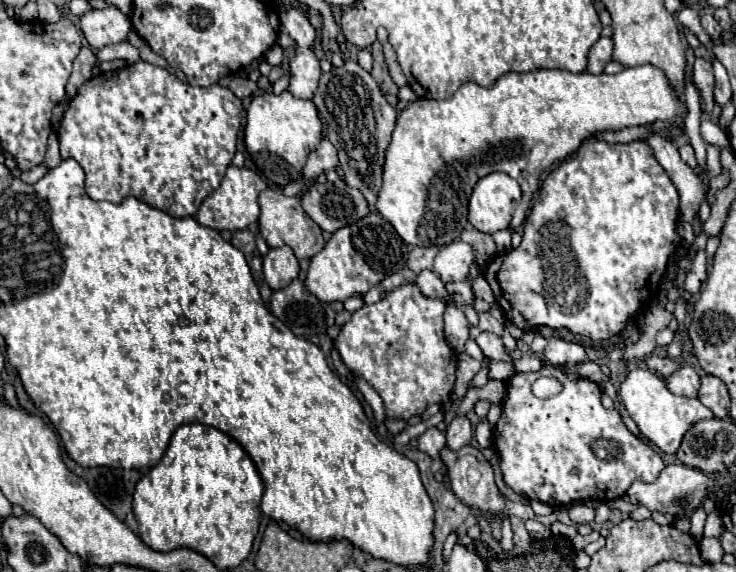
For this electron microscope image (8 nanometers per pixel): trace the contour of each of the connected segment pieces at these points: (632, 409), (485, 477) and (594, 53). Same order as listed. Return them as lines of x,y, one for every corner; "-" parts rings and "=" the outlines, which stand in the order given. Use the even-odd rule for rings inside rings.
635,368
625,376
625,380
621,382
621,388
619,388
619,398
625,404
629,416
637,422
639,430
657,448
661,448
667,454
677,452
683,434
695,422
699,422
703,418
713,418
713,412
709,412
709,408
705,408
699,400
693,400
693,398
687,398
687,396
675,396
665,386
663,376
659,376
657,372
651,372
647,368
=
463,446
461,450
457,452
451,452
449,448
445,448
441,452
441,458
443,462
447,464
449,468
449,478
451,478
451,488
453,488
453,494
469,508
477,508
485,514
491,514
491,516
501,516
503,510
505,510
505,498
501,496
499,488
495,486
495,480
493,480
493,468
491,464
485,460
485,456
481,454
479,448
475,446
=
599,38
593,48
589,50
589,64
587,70
591,74
601,74
605,64
611,60
611,52
613,52
613,40
611,38

